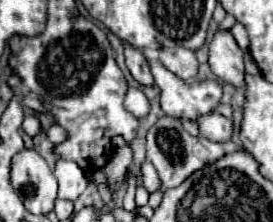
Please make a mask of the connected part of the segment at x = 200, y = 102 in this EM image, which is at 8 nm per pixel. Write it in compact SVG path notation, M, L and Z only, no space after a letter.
M150 59L150 69L156 85L160 87L160 107L166 115L196 119L198 115L216 109L222 97L220 81L180 81L174 73L168 73L158 59Z

